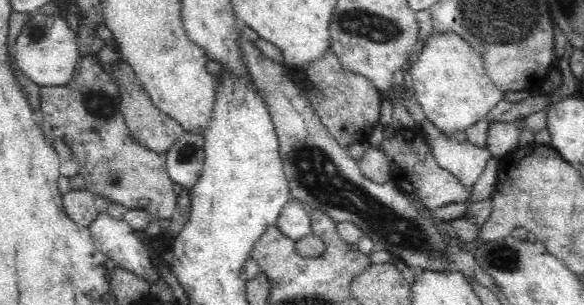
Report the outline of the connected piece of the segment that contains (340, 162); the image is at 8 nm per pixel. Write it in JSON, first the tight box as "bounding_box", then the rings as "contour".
{"bounding_box":[239,38,453,272],"contour":[[[243,38],[239,42],[245,64],[273,116],[291,196],[297,198],[297,202],[307,204],[309,210],[329,214],[339,224],[357,224],[365,236],[375,238],[377,252],[391,252],[409,268],[421,268],[425,272],[451,272],[453,260],[449,260],[447,248],[453,244],[441,234],[441,230],[435,228],[435,222],[411,206],[409,196],[397,186],[397,182],[389,180],[381,184],[367,178],[361,172],[359,160],[353,160],[349,152],[331,136],[331,130],[327,130],[321,122],[311,102],[289,78],[289,70],[277,60],[267,58],[253,42]]]}

